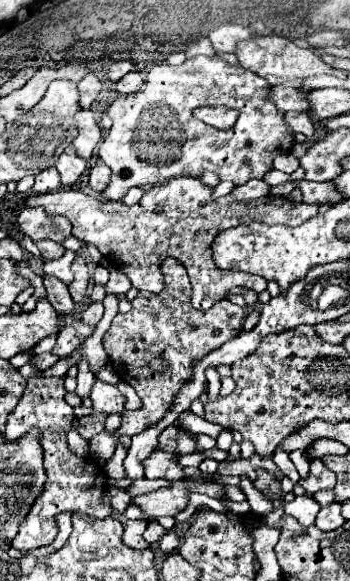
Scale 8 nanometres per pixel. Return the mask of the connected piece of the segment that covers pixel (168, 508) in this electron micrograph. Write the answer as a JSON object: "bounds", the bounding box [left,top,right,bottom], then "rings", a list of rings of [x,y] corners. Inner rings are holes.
{"bounds":[133,479,225,519],"rings":[[[181,479],[169,487],[161,487],[153,493],[139,495],[133,499],[133,503],[139,505],[143,509],[143,513],[147,513],[153,519],[163,517],[163,515],[175,517],[177,513],[181,513],[187,507],[191,493],[205,493],[209,497],[219,499],[219,497],[225,497],[225,487],[219,481],[197,483],[197,481]]]}

